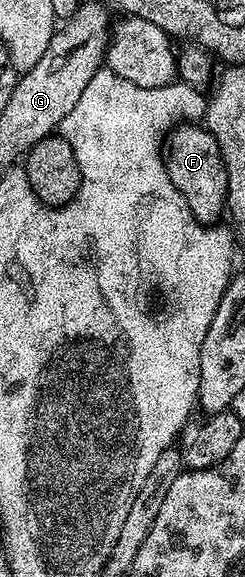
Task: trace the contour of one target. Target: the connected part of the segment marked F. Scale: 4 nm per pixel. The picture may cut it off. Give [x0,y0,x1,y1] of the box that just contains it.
[164,122,228,225]

